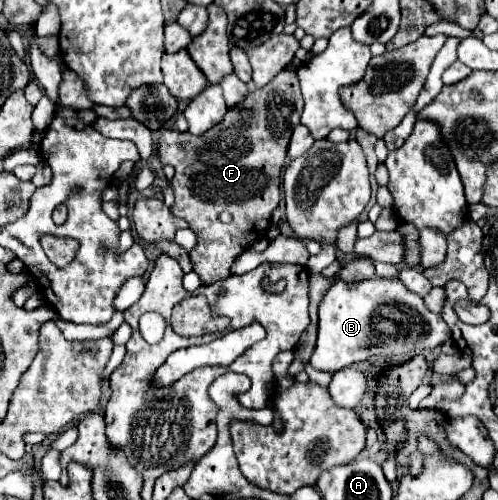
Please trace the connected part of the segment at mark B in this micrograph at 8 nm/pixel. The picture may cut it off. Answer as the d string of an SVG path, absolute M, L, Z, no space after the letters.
M371 277L357 283L335 281L319 305L319 337L311 365L321 371L339 371L353 363L385 357L403 363L423 349L435 349L451 337L441 317L427 309L421 297L409 291L399 277Z

